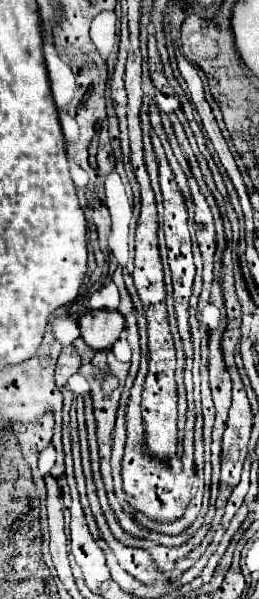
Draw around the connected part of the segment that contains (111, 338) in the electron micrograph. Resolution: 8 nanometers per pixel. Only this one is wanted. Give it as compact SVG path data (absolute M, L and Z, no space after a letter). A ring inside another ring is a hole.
M86 311L80 317L82 339L88 347L96 351L106 351L114 345L124 329L124 317L118 311Z

